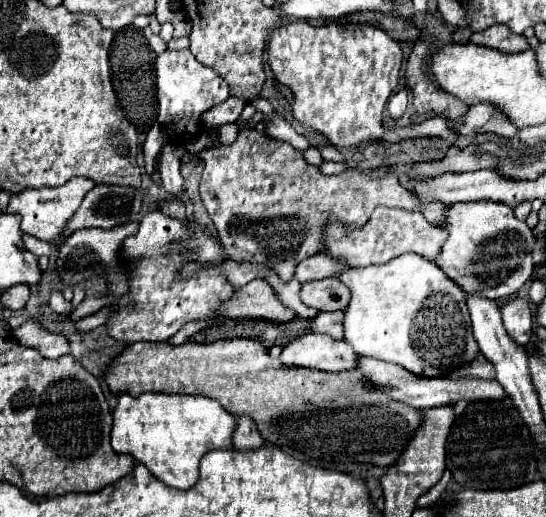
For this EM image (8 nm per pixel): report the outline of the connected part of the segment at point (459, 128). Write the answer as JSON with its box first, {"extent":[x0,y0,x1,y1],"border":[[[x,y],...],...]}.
{"extent":[448,103,516,149],"border":[[[476,103],[468,107],[462,123],[448,121],[448,127],[460,137],[460,141],[454,143],[454,147],[458,149],[472,145],[472,139],[478,133],[496,133],[502,137],[512,137],[516,131],[510,119],[506,117],[506,113],[494,107],[492,103]]]}

